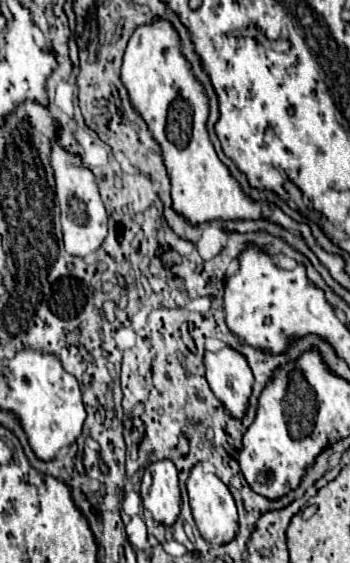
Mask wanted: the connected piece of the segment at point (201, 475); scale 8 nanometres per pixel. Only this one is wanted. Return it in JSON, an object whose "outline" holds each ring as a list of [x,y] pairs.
{"outline":[[[196,463],[190,471],[186,489],[188,489],[192,515],[194,515],[194,521],[198,525],[200,535],[206,541],[220,543],[220,545],[232,541],[232,537],[236,535],[236,529],[238,529],[238,511],[236,511],[236,503],[234,503],[232,493],[228,491],[228,487],[214,473],[206,473],[202,463]]]}

